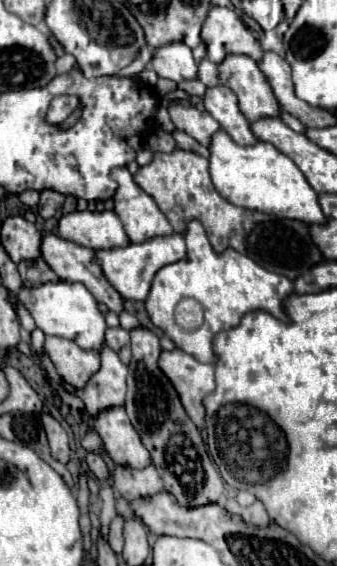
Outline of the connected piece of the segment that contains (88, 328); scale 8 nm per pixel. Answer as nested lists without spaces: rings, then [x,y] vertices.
[[[41,284],[37,288],[23,288],[17,294],[17,300],[27,306],[31,316],[37,322],[37,328],[41,328],[45,334],[61,336],[67,340],[73,340],[83,350],[99,352],[105,344],[105,314],[99,310],[99,302],[93,298],[93,294],[83,284]]]

